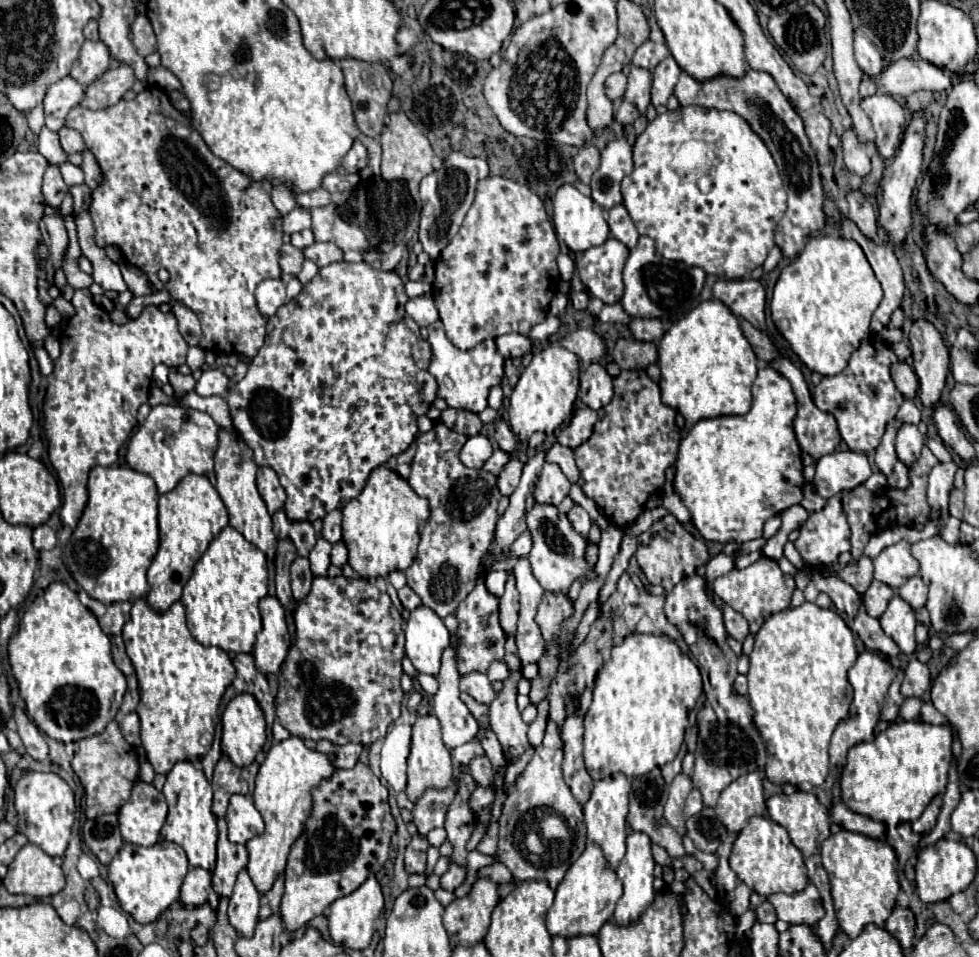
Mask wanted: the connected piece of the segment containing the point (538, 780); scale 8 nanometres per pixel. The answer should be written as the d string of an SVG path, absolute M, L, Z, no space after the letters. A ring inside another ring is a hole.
M548 719L544 741L536 747L532 761L522 771L522 775L516 779L512 791L508 793L508 797L502 805L502 815L498 819L498 823L500 823L500 843L498 843L498 851L496 851L498 861L504 863L512 871L516 881L544 879L550 883L552 889L558 887L566 869L572 865L574 855L578 859L586 845L586 825L582 819L582 805L576 801L570 787L562 779L560 765L562 765L562 739L558 735L558 725L552 719ZM540 811L548 811L548 813L562 817L566 821L568 829L574 833L574 841L570 841L570 843L550 841L548 853L544 853L542 857L532 855L528 849L524 849L524 829L532 829L532 821L536 821L536 825L538 825L536 813L540 813Z

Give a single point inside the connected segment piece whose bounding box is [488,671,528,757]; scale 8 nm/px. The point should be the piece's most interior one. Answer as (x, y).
(505, 720)

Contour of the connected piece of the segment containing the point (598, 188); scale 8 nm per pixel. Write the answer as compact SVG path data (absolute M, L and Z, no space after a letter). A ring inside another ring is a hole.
M626 139L610 141L602 151L598 171L592 175L592 199L604 209L622 203L620 181L630 175L632 169L632 145Z

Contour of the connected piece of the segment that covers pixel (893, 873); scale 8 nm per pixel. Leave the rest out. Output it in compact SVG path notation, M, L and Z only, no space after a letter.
M842 829L840 833L830 835L822 843L820 855L824 869L830 877L832 899L834 899L834 909L840 929L850 939L854 939L868 923L884 927L886 919L890 917L896 905L896 895L900 891L896 851L884 839L872 839Z

